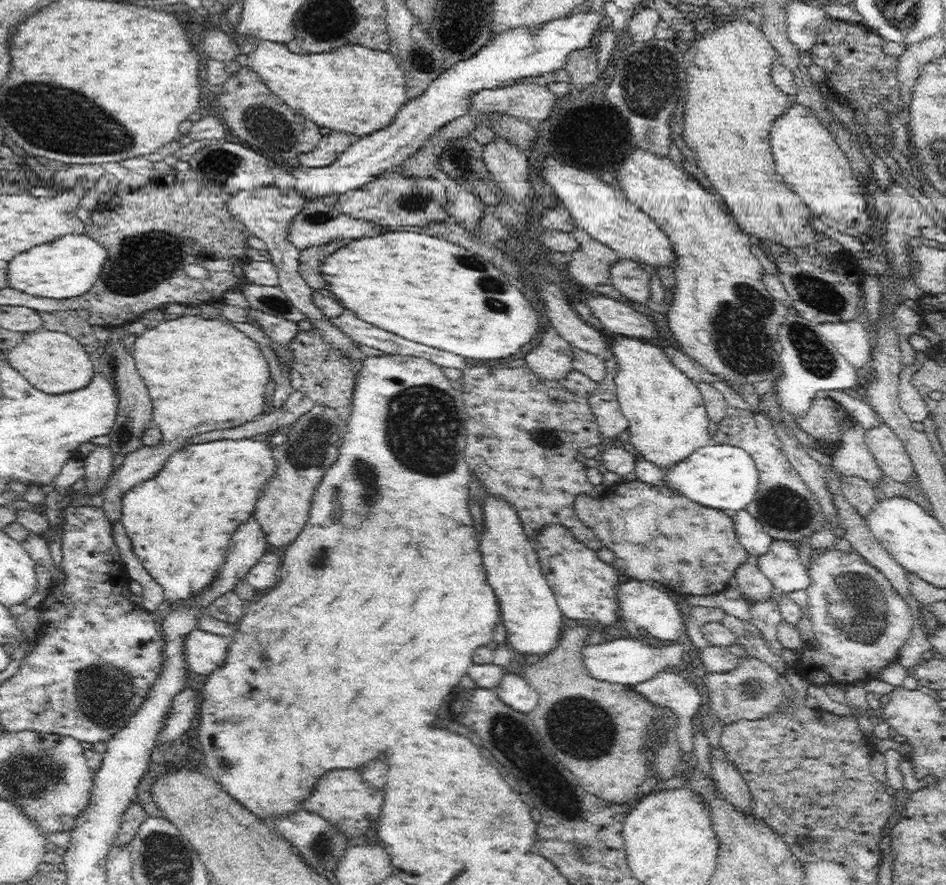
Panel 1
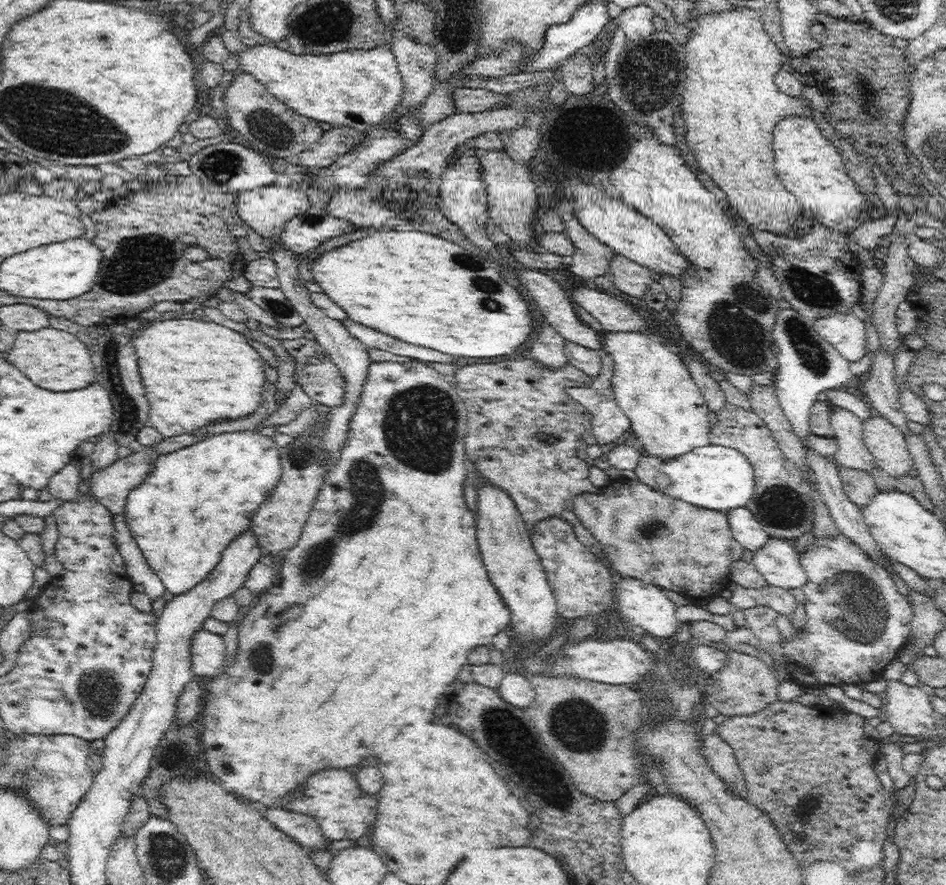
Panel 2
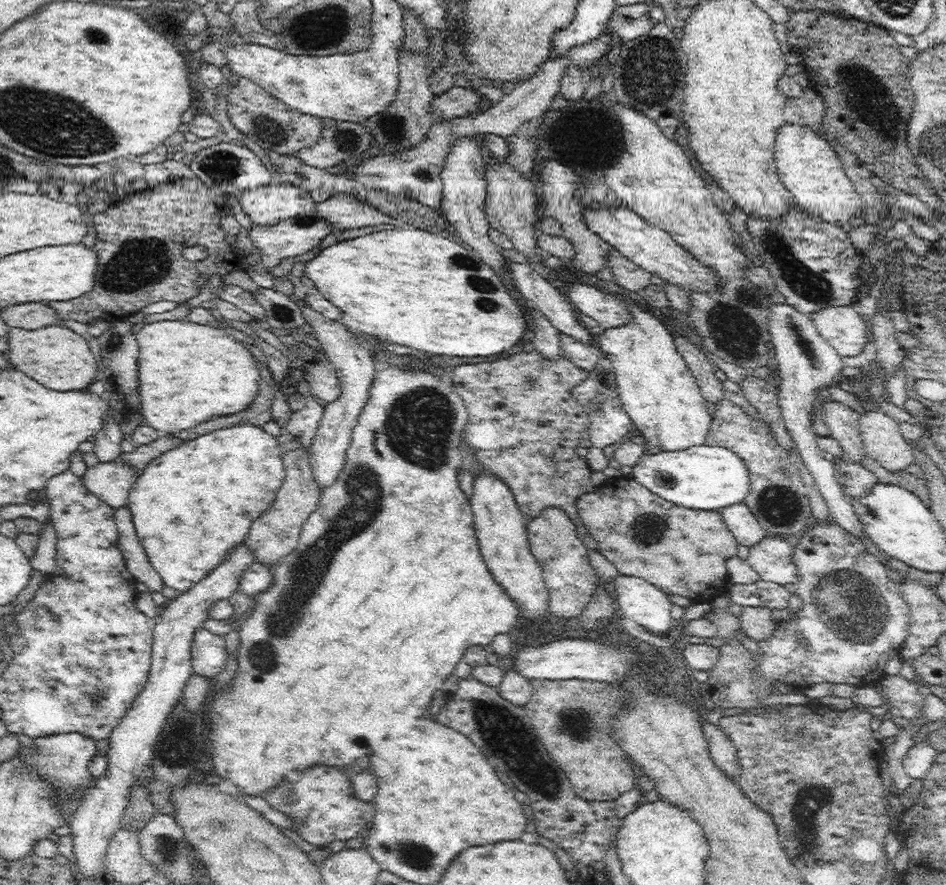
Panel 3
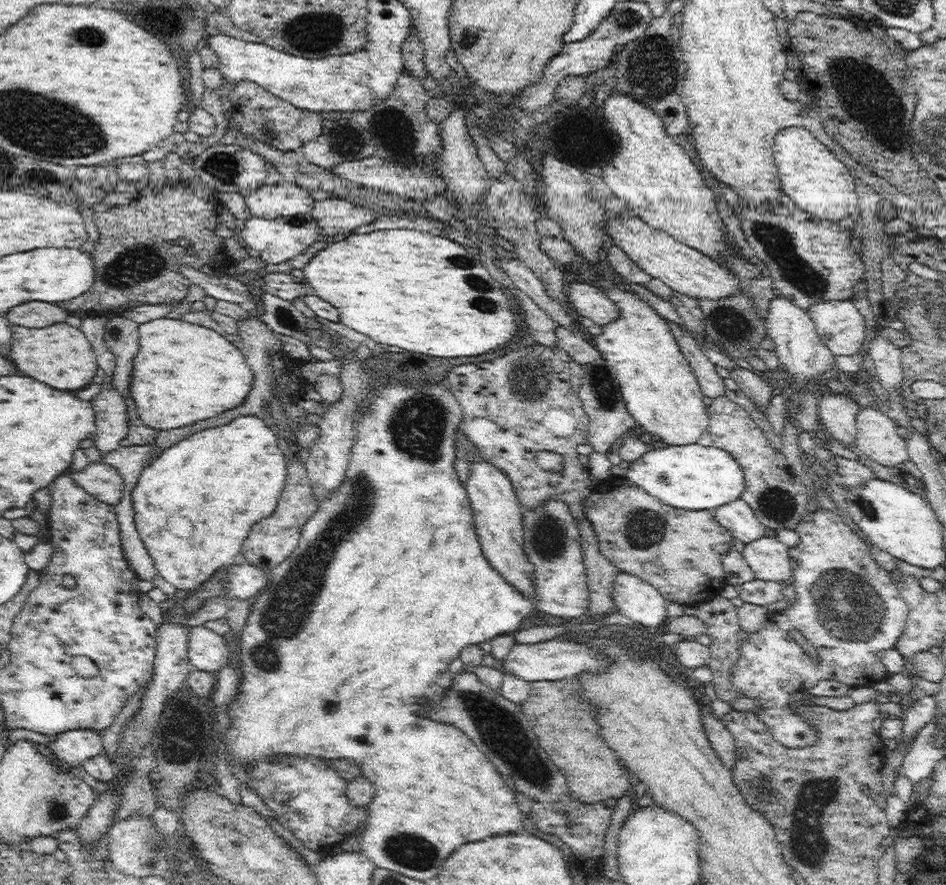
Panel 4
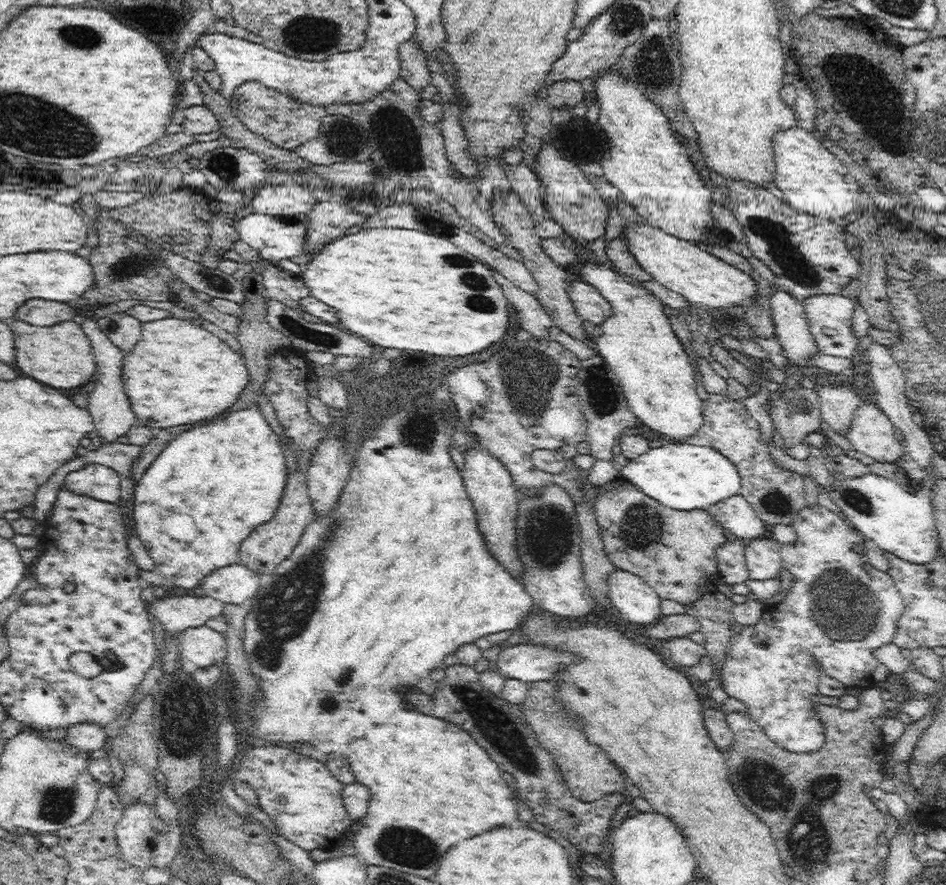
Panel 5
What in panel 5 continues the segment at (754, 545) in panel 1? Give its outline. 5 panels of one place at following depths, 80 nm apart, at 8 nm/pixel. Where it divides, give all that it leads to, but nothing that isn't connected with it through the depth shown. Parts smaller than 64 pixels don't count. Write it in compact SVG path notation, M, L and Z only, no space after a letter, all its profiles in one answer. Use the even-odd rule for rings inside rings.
M740 494L710 507L709 511L714 520L733 532L742 542L756 539L768 529L765 522L756 516L752 505Z

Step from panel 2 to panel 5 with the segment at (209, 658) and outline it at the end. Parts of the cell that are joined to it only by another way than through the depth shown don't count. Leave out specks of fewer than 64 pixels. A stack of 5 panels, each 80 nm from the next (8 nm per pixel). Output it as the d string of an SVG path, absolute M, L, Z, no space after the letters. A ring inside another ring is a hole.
M206 625L184 630L181 640L183 657L199 668L225 668L228 663L224 634Z

